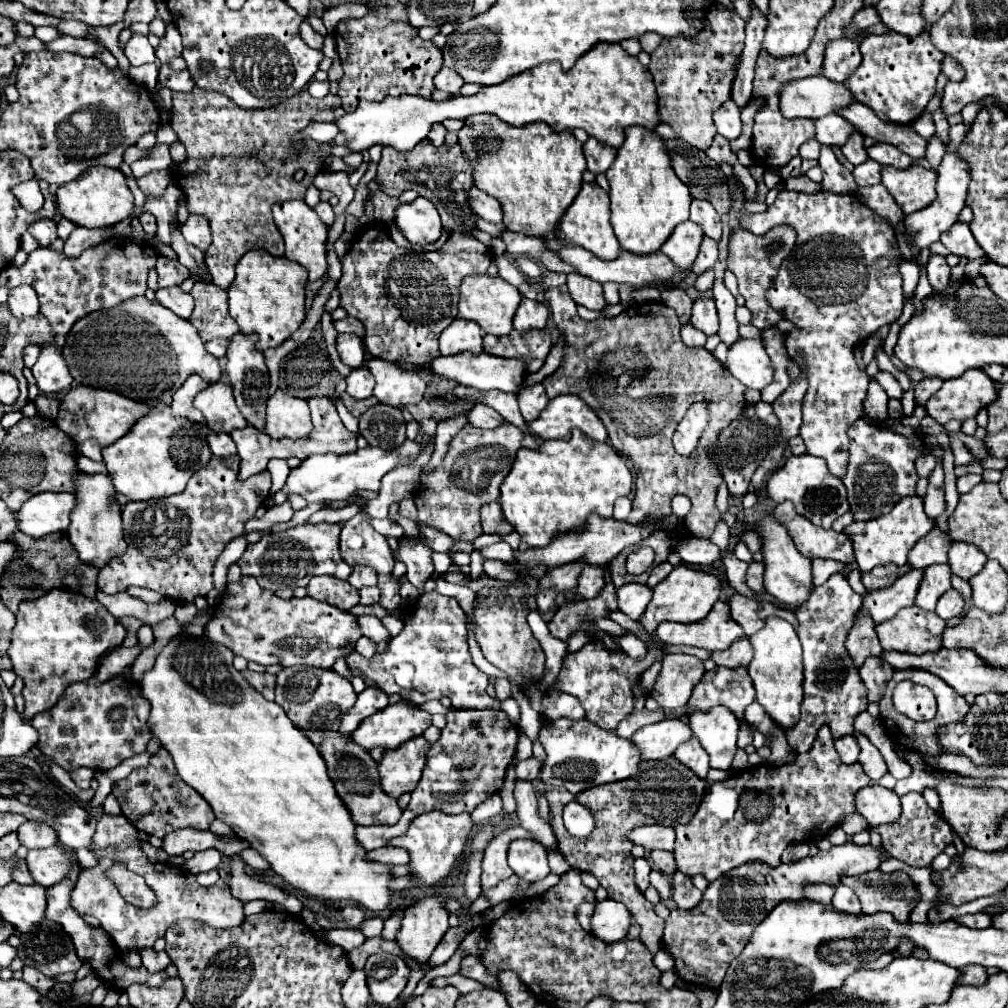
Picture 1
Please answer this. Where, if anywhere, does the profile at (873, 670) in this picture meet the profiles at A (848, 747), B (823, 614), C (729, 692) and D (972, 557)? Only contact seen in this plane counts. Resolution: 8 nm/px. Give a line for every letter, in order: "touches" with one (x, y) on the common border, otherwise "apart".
A: apart
B: touches (863, 684)
C: apart
D: apart

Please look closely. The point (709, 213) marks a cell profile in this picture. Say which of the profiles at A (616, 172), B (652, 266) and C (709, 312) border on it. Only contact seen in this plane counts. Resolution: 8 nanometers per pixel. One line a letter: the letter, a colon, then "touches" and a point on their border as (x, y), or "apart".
A: touches (689, 208)
B: apart
C: apart

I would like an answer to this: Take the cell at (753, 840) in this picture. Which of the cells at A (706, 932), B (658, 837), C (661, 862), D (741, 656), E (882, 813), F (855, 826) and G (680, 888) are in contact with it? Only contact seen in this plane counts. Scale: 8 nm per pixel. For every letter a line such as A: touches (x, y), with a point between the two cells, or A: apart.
A: touches (745, 863)
B: touches (675, 838)
C: touches (674, 857)
D: apart
E: touches (856, 792)
F: touches (846, 817)
G: touches (685, 873)

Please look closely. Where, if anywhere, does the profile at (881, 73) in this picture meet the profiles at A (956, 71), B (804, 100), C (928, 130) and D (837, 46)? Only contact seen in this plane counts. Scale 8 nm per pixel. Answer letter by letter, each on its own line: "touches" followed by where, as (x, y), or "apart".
A: touches (941, 63)
B: touches (850, 90)
C: touches (918, 116)
D: touches (858, 66)

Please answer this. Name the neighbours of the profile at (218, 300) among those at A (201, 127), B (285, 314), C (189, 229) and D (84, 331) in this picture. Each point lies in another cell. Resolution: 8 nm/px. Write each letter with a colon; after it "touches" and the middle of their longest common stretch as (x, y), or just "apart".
A: touches (218, 286)
B: touches (230, 314)
C: apart
D: touches (196, 330)

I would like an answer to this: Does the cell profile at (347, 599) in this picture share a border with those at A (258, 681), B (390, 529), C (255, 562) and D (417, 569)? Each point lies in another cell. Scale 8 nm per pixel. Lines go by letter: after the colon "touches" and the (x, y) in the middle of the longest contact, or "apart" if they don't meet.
A: apart
B: apart
C: touches (328, 575)
D: apart

